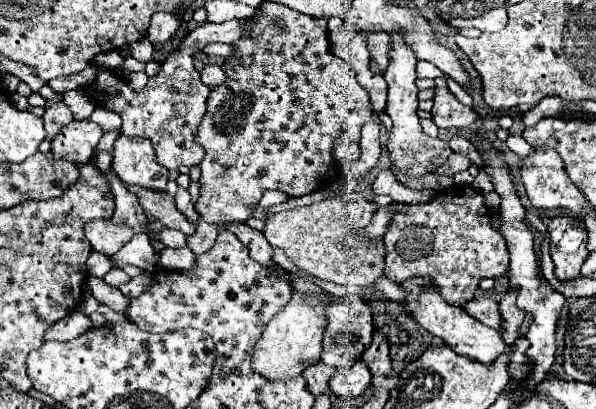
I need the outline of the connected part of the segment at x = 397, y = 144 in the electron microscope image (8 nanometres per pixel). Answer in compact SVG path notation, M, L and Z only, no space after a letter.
M389 31L389 67L385 71L385 81L389 85L389 95L387 95L387 107L385 113L393 119L393 129L389 131L389 155L393 165L405 173L405 175L427 175L433 173L439 165L445 163L445 159L453 153L449 145L441 139L429 137L417 117L417 71L415 71L415 53L403 39L403 31Z

